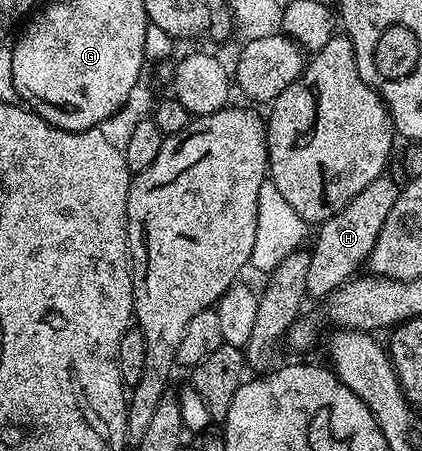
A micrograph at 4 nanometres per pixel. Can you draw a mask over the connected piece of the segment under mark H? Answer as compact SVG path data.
M389 176L379 177L369 184L369 188L361 188L337 216L318 227L319 235L315 238L315 247L310 247L309 276L307 277L308 295L326 299L339 287L356 277L359 265L366 263L371 257L373 244L377 244L377 236L381 236L381 224L385 224L385 216L389 216L389 208L397 200L400 187L395 186Z

